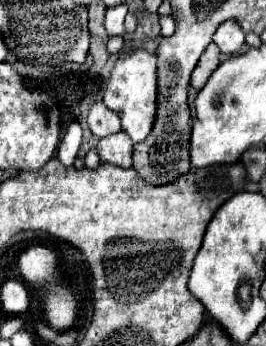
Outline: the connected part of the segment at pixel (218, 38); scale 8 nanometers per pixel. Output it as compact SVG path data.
M226 20L216 28L216 34L212 40L216 42L222 54L232 56L232 54L238 54L244 46L244 32L234 20Z

